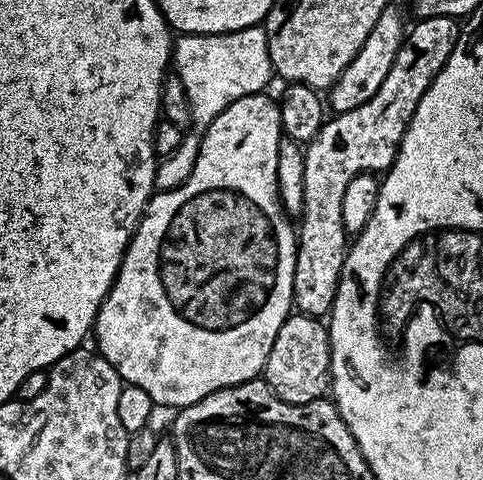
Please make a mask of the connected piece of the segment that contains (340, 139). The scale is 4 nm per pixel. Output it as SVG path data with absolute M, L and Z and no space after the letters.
M431 16L414 23L414 26L412 23L408 27L404 43L395 56L395 64L391 64L391 72L387 72L379 92L375 92L375 96L371 96L367 104L359 104L359 108L351 108L351 112L333 114L304 147L303 208L299 215L301 226L299 222L295 230L297 255L293 273L293 304L300 313L310 314L313 318L324 319L333 308L347 249L347 235L343 224L343 192L347 192L347 184L351 184L355 176L366 172L381 172L393 165L393 161L397 159L397 148L407 132L411 116L415 116L415 108L419 100L423 100L427 88L433 83L437 73L443 68L443 64L447 64L455 44L463 34L462 27L461 30L457 27L460 25L456 18Z

